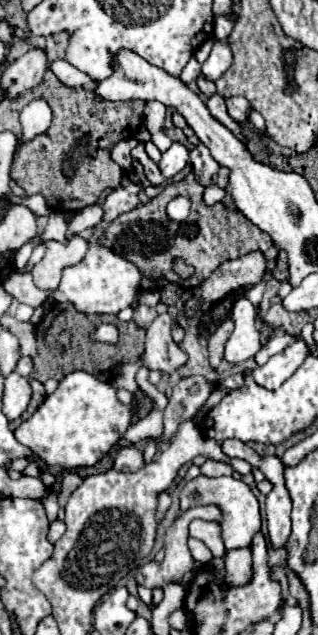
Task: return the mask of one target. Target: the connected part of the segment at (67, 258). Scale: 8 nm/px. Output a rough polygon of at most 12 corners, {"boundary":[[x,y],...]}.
{"boundary":[[46,241],[46,253],[32,269],[36,287],[54,291],[62,269],[84,259],[88,241]]}

